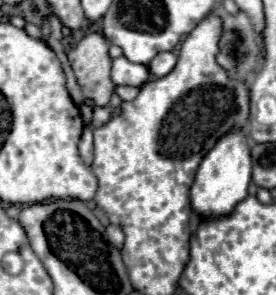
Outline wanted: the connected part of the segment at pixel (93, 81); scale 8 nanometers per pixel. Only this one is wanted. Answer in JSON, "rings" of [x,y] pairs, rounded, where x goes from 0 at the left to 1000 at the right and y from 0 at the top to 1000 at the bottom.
{"rings":[[[370,115],[304,122],[268,169],[246,176],[246,210],[275,251],[283,292],[304,332],[333,339],[341,359],[384,359],[413,312],[399,264],[399,190],[391,136]]]}

